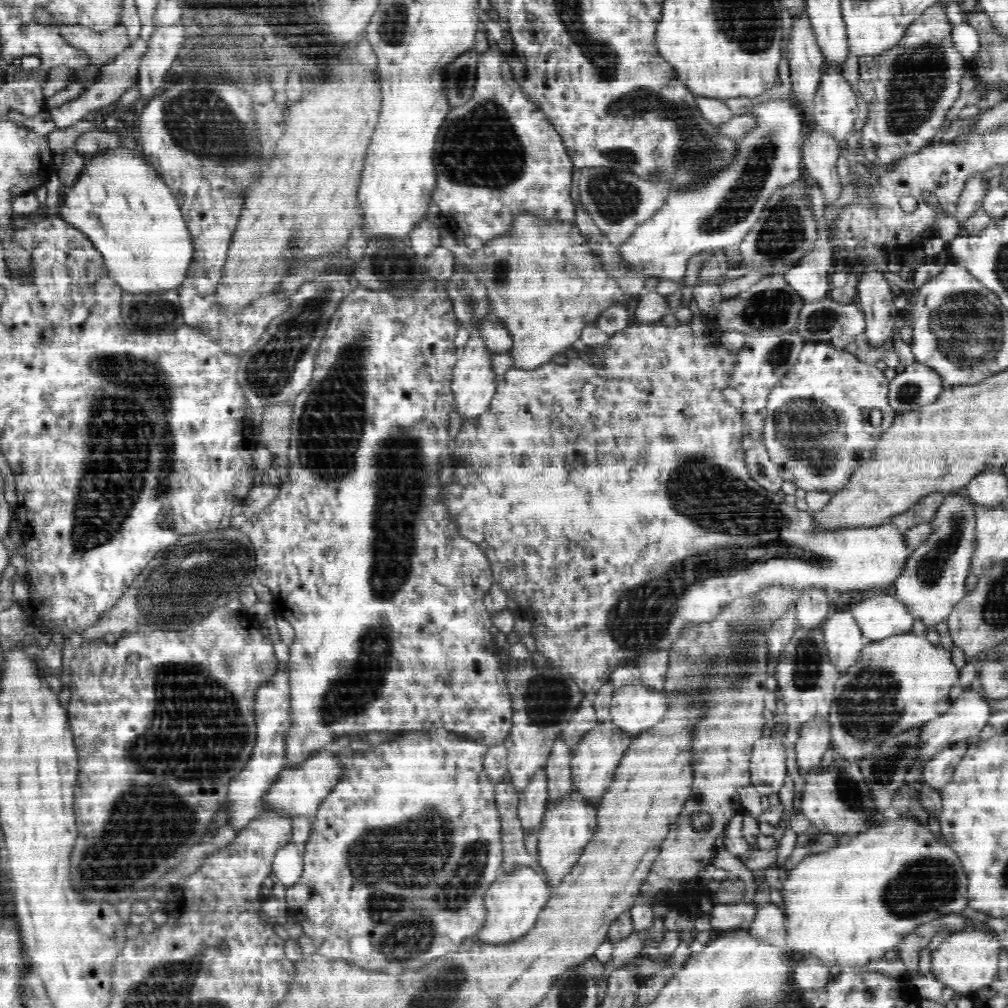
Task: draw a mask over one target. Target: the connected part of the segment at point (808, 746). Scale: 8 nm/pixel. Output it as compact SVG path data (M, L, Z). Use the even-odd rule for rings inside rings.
M822 719L822 724L810 724L810 728L802 728L802 736L796 744L796 756L802 776L810 774L822 762L826 750L830 746L830 724Z

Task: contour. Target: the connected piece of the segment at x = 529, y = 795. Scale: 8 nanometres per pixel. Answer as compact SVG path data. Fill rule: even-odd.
M540 770L529 786L521 792L518 803L518 816L524 834L537 832L548 804L548 781L544 770Z

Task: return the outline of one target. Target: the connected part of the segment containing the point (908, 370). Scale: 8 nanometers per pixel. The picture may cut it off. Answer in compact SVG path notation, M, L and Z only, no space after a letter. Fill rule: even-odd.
M912 363L889 381L888 402L896 414L932 404L942 392L940 375L925 364Z

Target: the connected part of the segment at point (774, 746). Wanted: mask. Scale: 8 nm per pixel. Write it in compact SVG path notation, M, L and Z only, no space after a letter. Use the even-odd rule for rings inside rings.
M762 738L754 744L754 756L750 760L750 782L760 796L778 793L788 776L786 748L774 738Z

